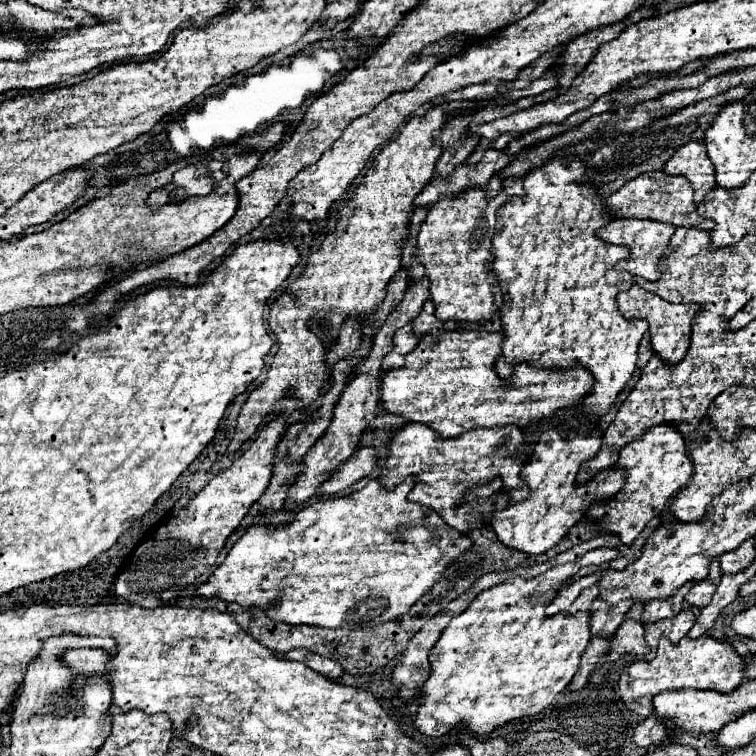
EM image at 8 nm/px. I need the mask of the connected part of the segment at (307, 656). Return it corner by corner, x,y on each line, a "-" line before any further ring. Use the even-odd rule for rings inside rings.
297,648
297,650
289,650
289,654
285,654
287,660
297,660
297,662
303,662
305,666
309,666
311,670
327,676
327,678
339,678
343,674
343,668
339,662
335,660
327,660
307,648

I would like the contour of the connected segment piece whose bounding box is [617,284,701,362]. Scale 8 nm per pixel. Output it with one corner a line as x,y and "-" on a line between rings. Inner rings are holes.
633,284
629,290
623,290
617,294
617,306
619,312
625,318
645,318
649,322
649,334
651,334
651,344
655,354
659,354
665,362
679,362
683,360
687,348
689,348
689,338
691,338
691,322
695,314
699,312
701,306
695,306
695,302
689,304
671,304
657,294
651,294
649,290
643,290
641,286

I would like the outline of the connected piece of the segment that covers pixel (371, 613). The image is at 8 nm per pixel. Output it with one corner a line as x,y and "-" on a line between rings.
407,476
395,490
383,488
383,484
373,478
365,488
349,496
319,500
303,508
289,526
271,530
253,524
195,594
219,596
227,602
239,602
241,606
255,604
265,608
269,618
287,624
363,630
395,620
407,614
407,610
441,580
445,568
471,548
469,536
447,526
435,510
407,500
413,486
415,476

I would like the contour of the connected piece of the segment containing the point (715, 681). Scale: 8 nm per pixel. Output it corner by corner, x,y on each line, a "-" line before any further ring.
701,636
701,638
681,638
677,644
673,644
671,640
667,638
661,638
659,640
659,648
657,648
657,656
647,662
647,660
635,660
633,664
625,666
619,674
619,682
617,682
617,688
619,688
619,694
621,694
621,700
629,706
631,712
635,712
637,716
641,718
647,718
651,716
653,712
653,702
651,698
659,692
665,692
665,690
681,690
681,688
699,688
699,690
717,690
717,692
733,692
741,682
743,682
743,658
731,648
727,646
725,642
721,640
715,640
711,636

